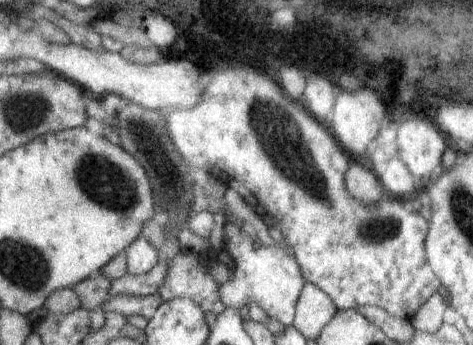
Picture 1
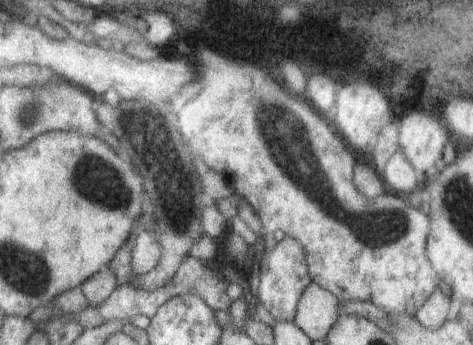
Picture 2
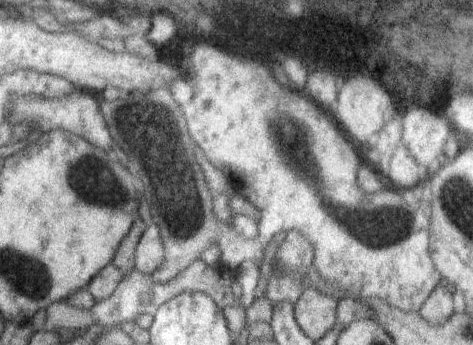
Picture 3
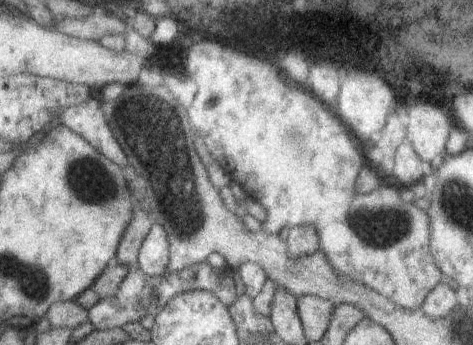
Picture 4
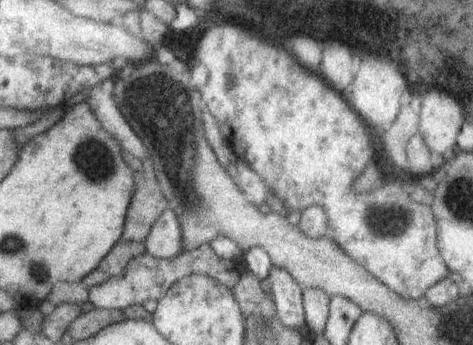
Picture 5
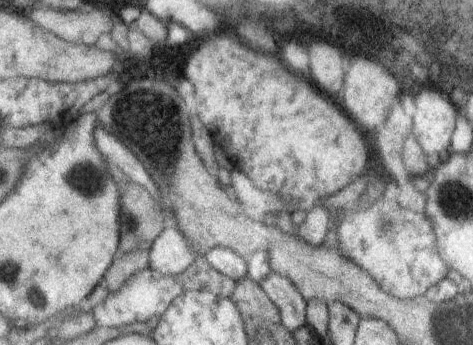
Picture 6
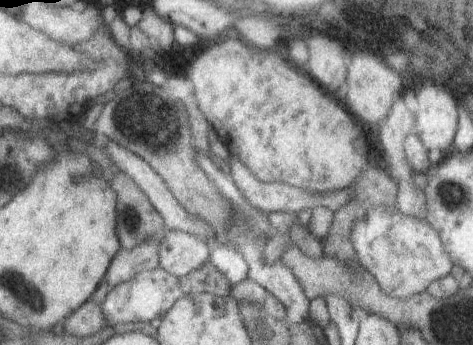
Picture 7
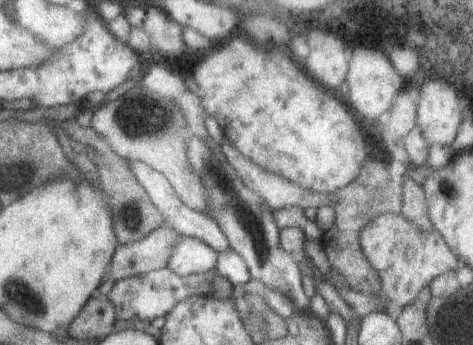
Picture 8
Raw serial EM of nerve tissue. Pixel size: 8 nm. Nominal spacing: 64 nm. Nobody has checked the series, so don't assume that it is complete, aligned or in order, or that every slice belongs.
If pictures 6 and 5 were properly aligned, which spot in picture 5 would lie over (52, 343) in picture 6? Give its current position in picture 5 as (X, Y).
(52, 322)

